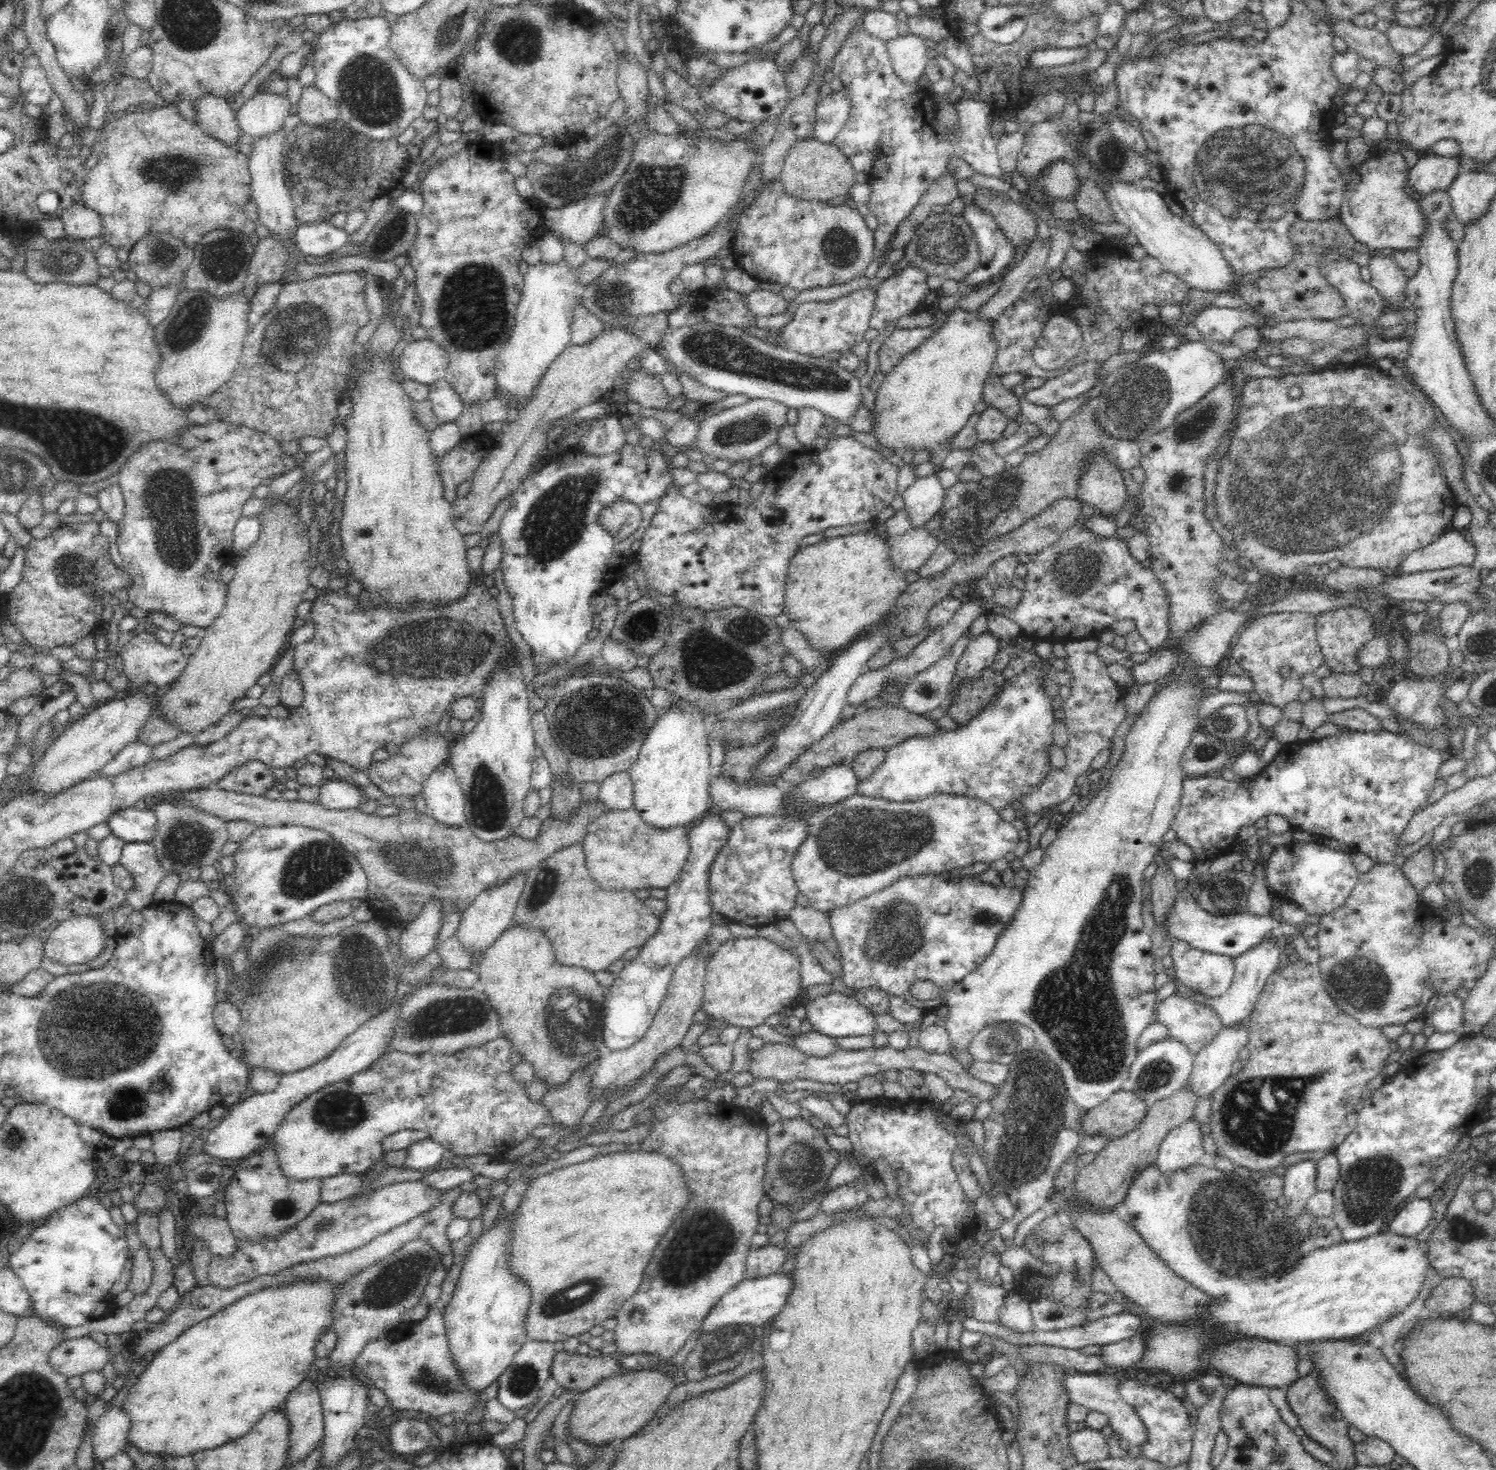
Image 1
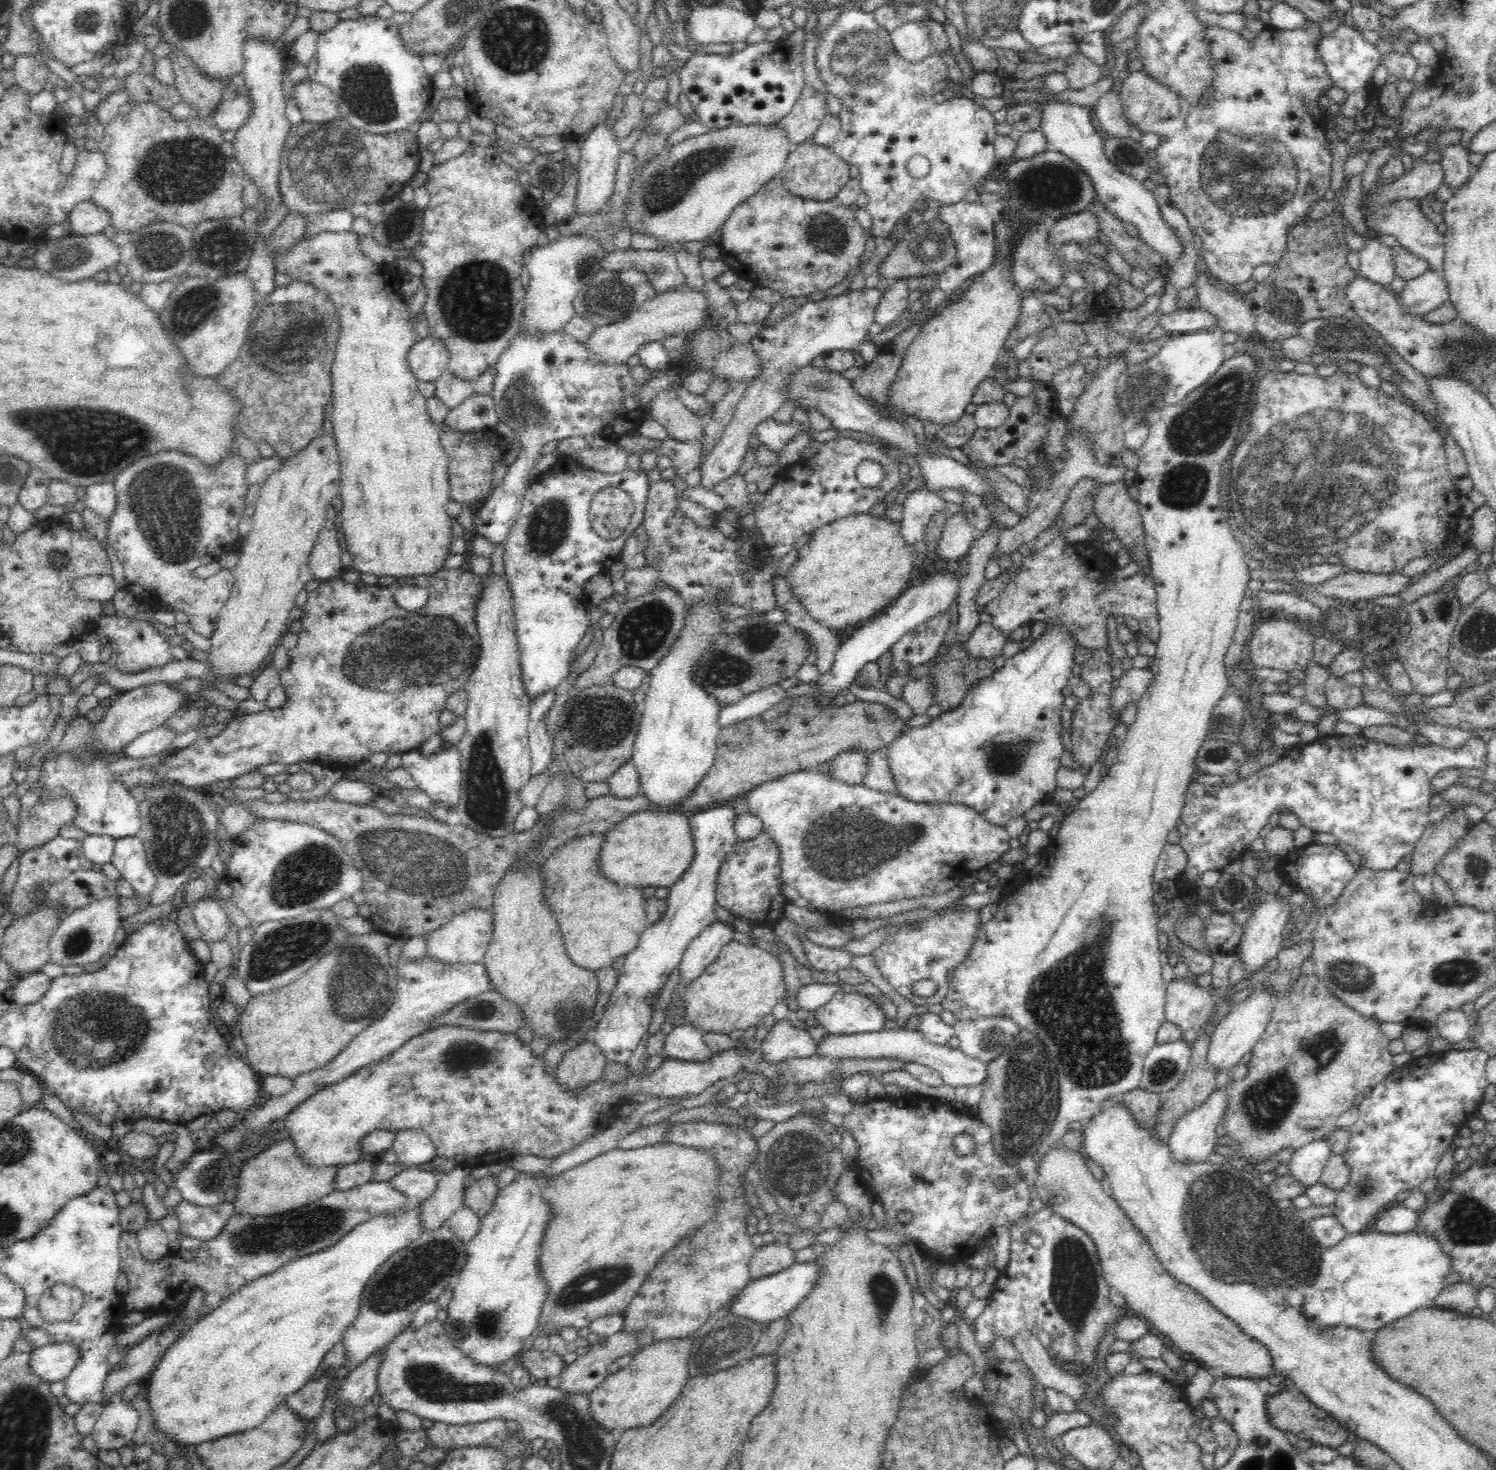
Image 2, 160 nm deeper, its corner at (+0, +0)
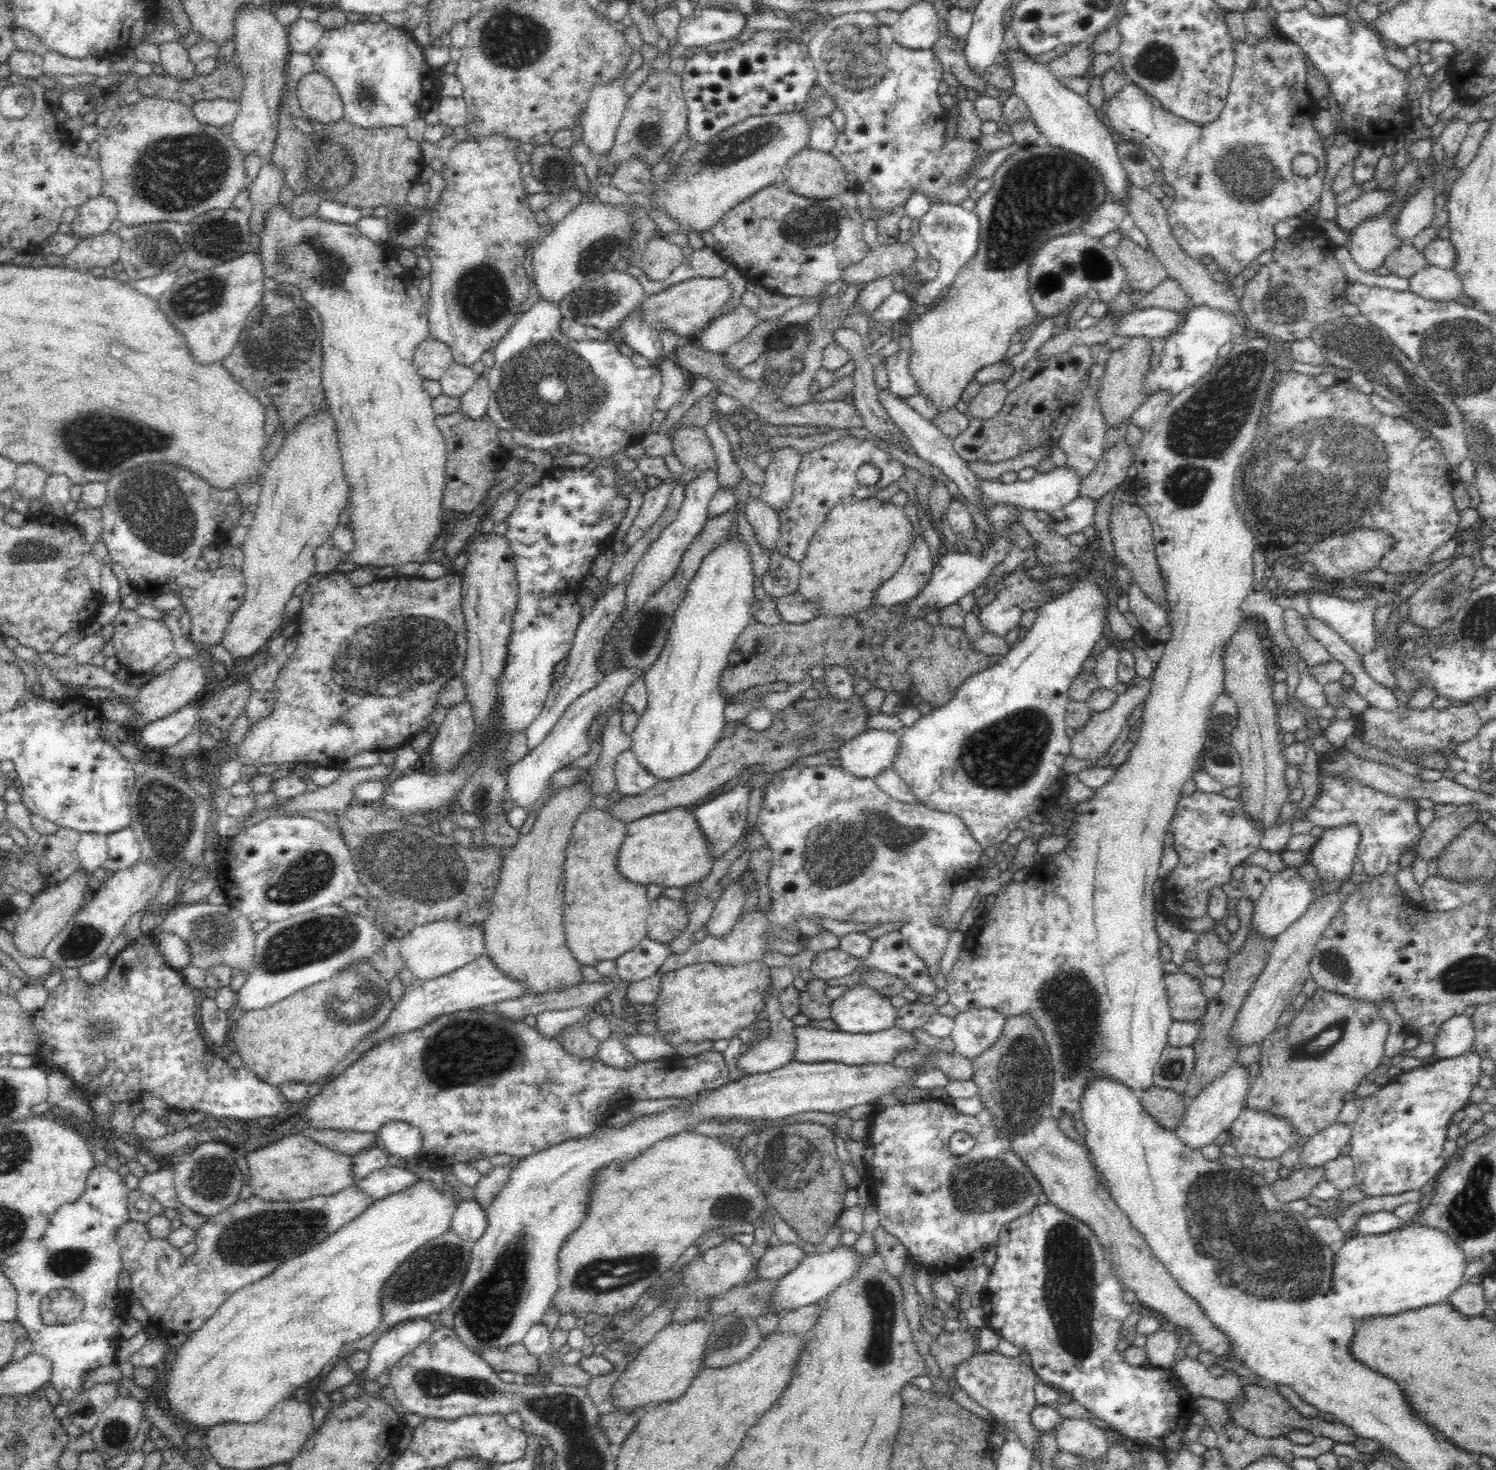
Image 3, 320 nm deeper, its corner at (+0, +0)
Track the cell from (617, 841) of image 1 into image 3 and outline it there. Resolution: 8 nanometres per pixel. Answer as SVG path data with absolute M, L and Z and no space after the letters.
M675 807L628 823L626 838L618 852L617 868L624 878L638 884L658 884L664 889L672 886L682 888L699 883L708 876L715 860L710 842L693 812Z

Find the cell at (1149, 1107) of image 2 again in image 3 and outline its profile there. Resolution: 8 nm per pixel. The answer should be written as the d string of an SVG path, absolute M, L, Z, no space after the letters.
M1150 1087L1142 1095L1142 1106L1162 1127L1174 1131L1179 1127L1188 1102L1182 1092L1160 1087Z

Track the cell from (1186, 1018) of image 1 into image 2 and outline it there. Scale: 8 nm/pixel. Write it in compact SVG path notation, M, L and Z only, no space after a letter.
M1190 977L1174 978L1166 982L1166 986L1165 1020L1179 1026L1181 1039L1192 1045L1212 1016L1215 999Z

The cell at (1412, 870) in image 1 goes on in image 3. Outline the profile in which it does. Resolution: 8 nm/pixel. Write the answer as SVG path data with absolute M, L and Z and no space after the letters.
M1442 804L1431 809L1434 812L1434 820L1423 831L1419 840L1417 857L1426 860L1437 858L1438 854L1461 831L1479 821L1480 809L1474 804L1460 805Z

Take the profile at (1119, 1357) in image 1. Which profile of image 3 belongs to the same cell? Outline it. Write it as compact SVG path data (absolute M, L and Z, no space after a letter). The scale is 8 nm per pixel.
M1168 1326L1148 1335L1146 1348L1150 1357L1150 1365L1153 1368L1170 1369L1172 1360L1175 1360L1174 1356L1176 1356L1179 1342L1178 1332Z

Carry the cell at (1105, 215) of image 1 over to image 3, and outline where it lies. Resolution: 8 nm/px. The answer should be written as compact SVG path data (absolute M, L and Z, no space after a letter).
M1122 241L1115 248L1118 260L1127 272L1127 288L1130 291L1149 293L1168 278L1164 265L1151 249L1144 249L1134 241Z

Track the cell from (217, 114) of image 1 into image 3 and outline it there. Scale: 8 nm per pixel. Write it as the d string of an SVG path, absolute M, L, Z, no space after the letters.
M178 40L158 44L160 64L164 72L186 80L194 75L194 67L188 59L188 51Z

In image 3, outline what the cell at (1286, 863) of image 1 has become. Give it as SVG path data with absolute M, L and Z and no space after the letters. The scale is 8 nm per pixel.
M1349 823L1324 830L1309 854L1309 862L1318 870L1317 876L1328 882L1340 882L1352 874L1360 839L1362 833L1358 825Z

